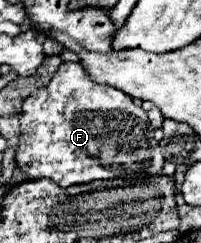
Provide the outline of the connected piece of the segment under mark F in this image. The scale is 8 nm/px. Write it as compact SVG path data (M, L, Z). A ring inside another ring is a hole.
M62 63L52 81L24 101L20 123L22 123L22 135L16 153L18 167L30 179L48 177L60 187L90 183L96 179L146 179L160 175L166 161L154 139L154 129L144 109L134 105L132 97L126 95L124 91L110 85L94 83L80 63ZM104 137L110 141L116 139L116 147L104 149L102 147Z

